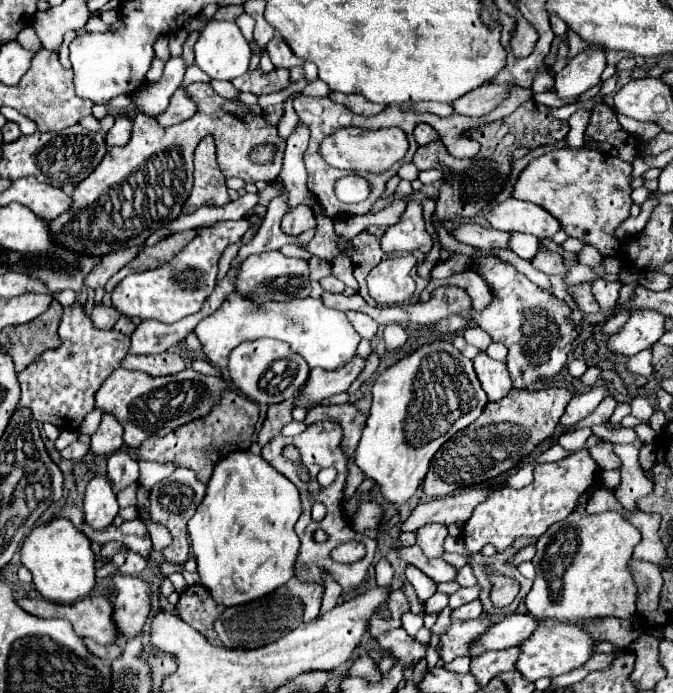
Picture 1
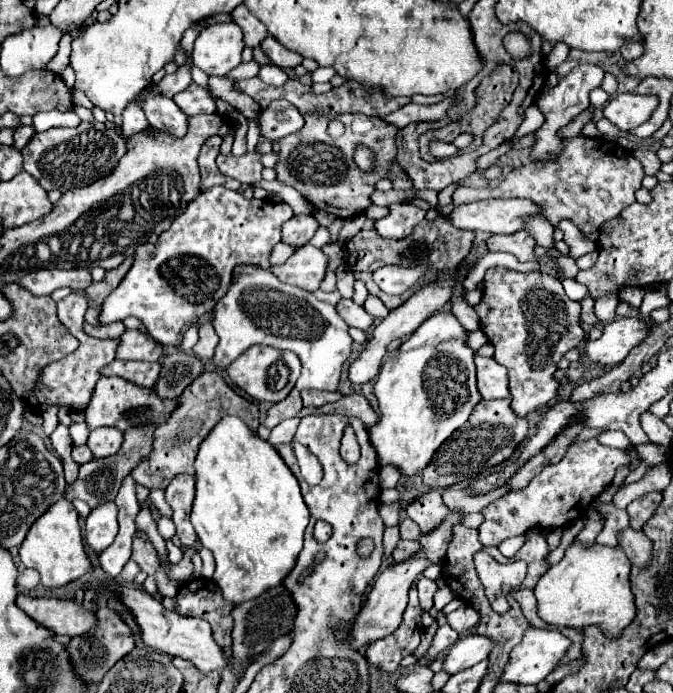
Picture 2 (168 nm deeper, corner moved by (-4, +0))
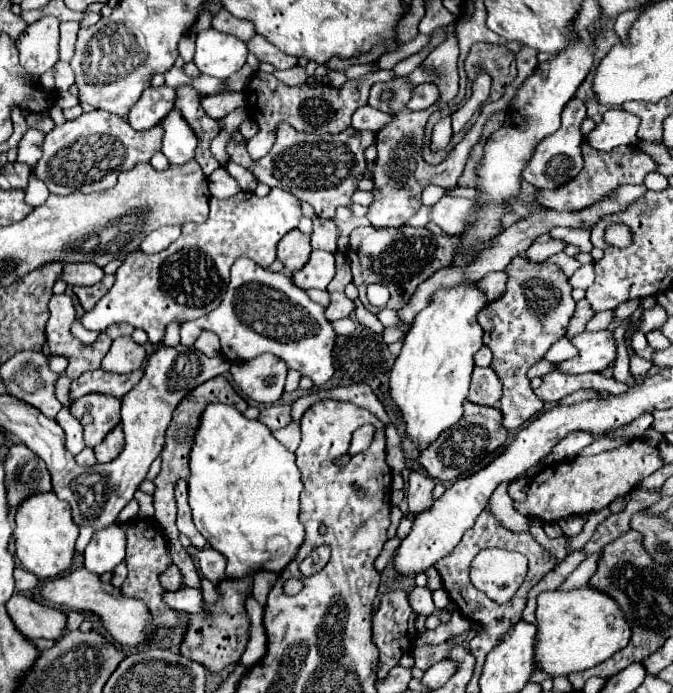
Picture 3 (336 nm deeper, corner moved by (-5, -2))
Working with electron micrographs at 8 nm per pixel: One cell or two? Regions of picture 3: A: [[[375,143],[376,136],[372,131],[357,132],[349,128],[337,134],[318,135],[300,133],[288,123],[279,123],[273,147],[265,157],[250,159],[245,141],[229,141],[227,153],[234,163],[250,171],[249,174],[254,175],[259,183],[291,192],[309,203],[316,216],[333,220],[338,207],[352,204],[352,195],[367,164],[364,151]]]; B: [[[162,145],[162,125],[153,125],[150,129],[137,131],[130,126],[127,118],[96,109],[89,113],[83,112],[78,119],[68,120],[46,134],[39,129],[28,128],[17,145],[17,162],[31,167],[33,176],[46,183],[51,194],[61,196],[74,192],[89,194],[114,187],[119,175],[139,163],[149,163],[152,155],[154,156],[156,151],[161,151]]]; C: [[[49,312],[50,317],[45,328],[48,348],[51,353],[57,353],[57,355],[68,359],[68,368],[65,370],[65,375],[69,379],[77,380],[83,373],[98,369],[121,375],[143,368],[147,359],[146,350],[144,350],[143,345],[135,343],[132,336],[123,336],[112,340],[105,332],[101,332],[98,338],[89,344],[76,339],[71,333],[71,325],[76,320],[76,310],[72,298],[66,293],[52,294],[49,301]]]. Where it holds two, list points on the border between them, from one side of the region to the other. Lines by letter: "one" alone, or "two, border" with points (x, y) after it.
A: one
B: two, border (45, 134), (42, 142), (42, 154), (32, 169)
C: two, border (112, 340), (111, 345), (101, 358), (100, 368)

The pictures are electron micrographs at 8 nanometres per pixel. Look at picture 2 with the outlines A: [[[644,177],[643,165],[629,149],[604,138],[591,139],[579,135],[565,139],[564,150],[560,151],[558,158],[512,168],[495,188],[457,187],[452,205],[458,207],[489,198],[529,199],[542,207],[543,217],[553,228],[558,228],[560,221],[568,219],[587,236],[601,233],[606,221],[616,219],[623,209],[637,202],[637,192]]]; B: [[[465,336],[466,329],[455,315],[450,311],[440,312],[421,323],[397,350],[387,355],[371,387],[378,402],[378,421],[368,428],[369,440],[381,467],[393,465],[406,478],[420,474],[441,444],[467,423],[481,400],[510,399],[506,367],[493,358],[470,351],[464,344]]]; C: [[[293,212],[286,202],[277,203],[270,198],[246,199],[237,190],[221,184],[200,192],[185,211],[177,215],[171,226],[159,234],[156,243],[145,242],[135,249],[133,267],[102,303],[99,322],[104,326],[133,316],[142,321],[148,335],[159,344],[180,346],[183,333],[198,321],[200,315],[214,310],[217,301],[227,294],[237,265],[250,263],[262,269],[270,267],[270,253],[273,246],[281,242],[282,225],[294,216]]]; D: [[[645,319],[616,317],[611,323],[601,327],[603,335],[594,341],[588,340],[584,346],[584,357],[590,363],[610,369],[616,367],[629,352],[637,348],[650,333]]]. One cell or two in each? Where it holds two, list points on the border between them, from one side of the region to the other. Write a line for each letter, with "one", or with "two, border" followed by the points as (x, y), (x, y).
A: one
B: two, border (474, 354), (473, 363), (475, 365), (476, 388), (482, 399)
C: one
D: one

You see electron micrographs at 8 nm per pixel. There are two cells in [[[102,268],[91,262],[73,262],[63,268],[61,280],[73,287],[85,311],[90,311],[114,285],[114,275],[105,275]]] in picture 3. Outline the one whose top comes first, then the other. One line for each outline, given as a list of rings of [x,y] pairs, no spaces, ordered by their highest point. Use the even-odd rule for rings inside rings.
[[[73,262],[73,264],[65,264],[61,280],[73,288],[76,285],[94,285],[99,283],[105,276],[102,268],[103,267],[96,265],[96,263],[91,262]]]
[[[107,274],[99,283],[89,286],[76,285],[73,291],[85,311],[90,311],[96,305],[97,301],[100,301],[108,293],[108,290],[114,285],[114,280],[113,274]]]

